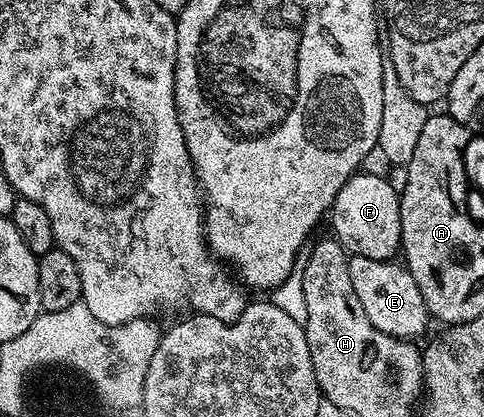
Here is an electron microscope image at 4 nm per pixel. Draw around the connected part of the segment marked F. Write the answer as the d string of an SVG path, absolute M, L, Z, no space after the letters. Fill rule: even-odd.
M356 172L337 191L335 201L329 210L334 240L338 241L348 254L378 261L392 260L401 249L401 211L399 193L390 185L387 177Z

